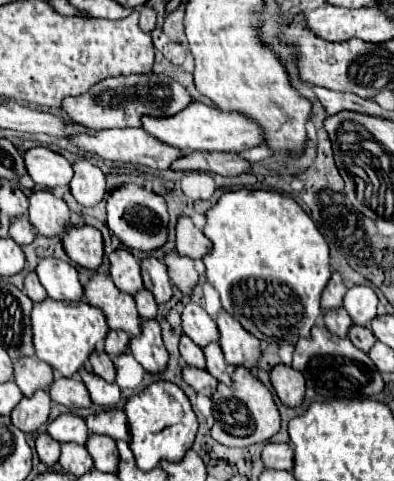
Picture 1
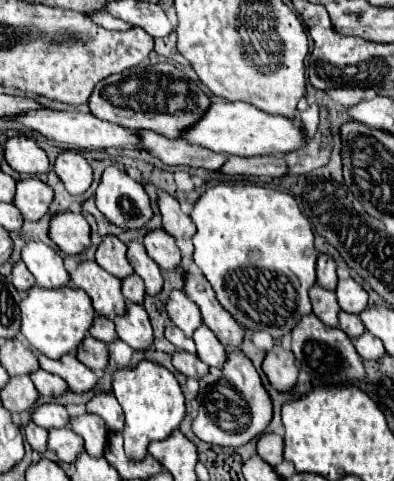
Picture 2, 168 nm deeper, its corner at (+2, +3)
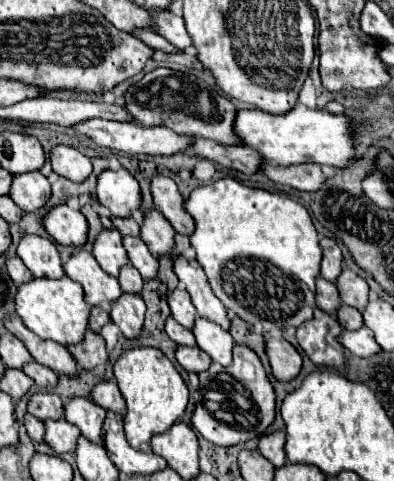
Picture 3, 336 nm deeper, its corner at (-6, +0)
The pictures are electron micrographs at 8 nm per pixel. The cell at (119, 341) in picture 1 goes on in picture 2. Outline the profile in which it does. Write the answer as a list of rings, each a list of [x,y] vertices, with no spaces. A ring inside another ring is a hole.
[[[100,314],[94,316],[94,322],[90,326],[90,334],[106,344],[110,344],[112,340],[116,340],[116,330],[114,330],[114,322],[110,318],[104,318]]]

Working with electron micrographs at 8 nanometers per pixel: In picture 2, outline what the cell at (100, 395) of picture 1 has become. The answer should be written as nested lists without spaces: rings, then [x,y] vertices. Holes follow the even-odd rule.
[[[38,354],[38,362],[42,370],[64,378],[72,392],[86,392],[96,384],[94,372],[86,368],[74,354],[64,354],[64,358],[58,360],[44,358],[44,354]]]

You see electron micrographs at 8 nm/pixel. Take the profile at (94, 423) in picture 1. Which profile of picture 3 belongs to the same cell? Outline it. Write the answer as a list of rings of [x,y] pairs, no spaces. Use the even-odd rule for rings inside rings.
[[[114,379],[110,381],[104,381],[100,385],[94,387],[92,391],[92,401],[98,403],[100,407],[104,407],[106,411],[112,411],[112,413],[118,413],[118,415],[126,415],[126,405],[124,405],[124,397],[116,385]]]

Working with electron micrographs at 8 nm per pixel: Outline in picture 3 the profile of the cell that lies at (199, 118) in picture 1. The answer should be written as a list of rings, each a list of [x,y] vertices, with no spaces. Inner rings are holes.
[[[298,103],[286,115],[270,115],[260,109],[238,109],[234,119],[234,135],[244,147],[256,149],[264,161],[274,165],[318,163],[332,167],[348,167],[354,159],[354,143],[350,123],[344,115],[330,115],[324,109],[310,109]]]

